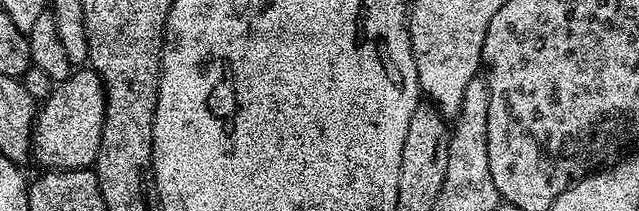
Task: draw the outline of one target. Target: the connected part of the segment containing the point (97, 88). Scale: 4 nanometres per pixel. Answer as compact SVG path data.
M77 69L46 94L31 131L31 151L44 166L59 171L92 168L100 147L105 121L105 93L101 78L92 69Z

